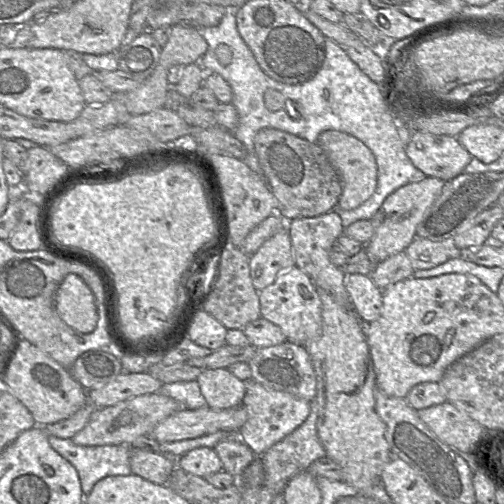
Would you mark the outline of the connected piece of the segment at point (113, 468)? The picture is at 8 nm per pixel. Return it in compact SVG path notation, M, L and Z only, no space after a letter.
M48 436L50 446L77 470L81 490L88 495L94 485L108 476L130 475L130 446L81 446L72 439Z

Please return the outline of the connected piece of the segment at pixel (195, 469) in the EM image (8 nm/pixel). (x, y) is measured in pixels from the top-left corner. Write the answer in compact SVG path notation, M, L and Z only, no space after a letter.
M209 447L192 449L175 461L176 467L203 478L223 470L219 456L213 448Z

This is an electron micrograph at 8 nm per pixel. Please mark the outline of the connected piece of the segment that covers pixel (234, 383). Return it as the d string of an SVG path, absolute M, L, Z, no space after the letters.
M226 368L209 369L196 379L207 407L224 410L242 405L247 382L239 380Z

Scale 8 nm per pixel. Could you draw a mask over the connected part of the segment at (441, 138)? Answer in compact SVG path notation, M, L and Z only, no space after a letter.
M413 132L405 151L426 176L449 181L463 173L472 159L457 137Z

